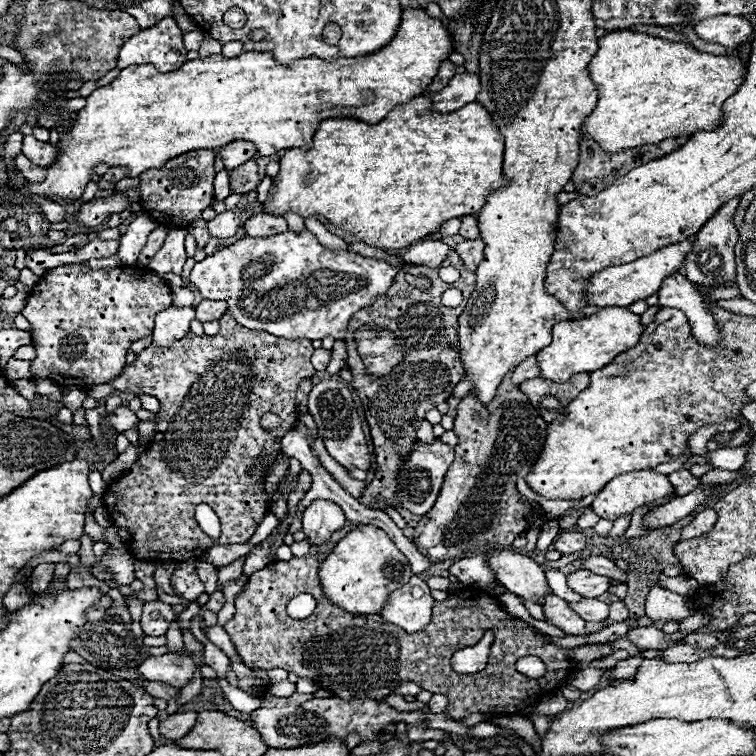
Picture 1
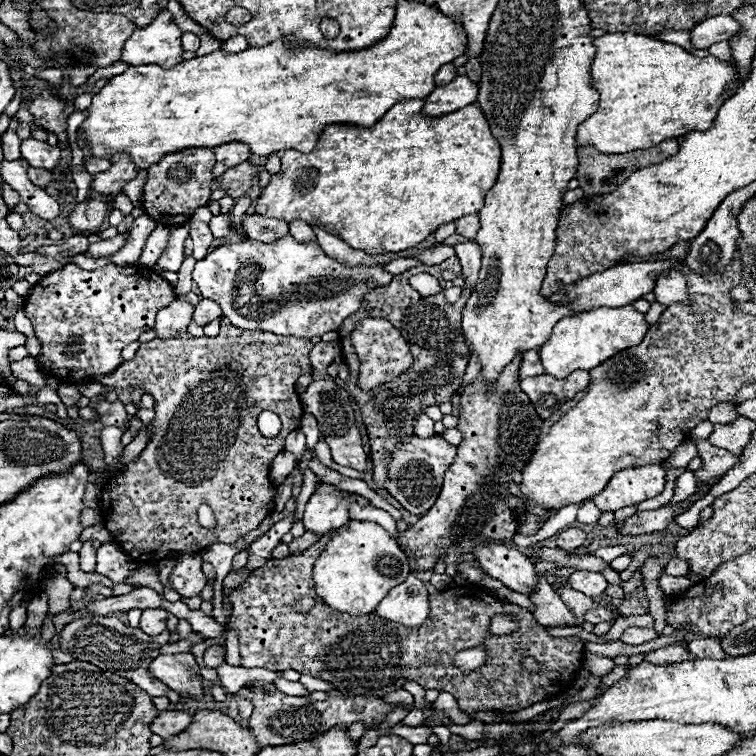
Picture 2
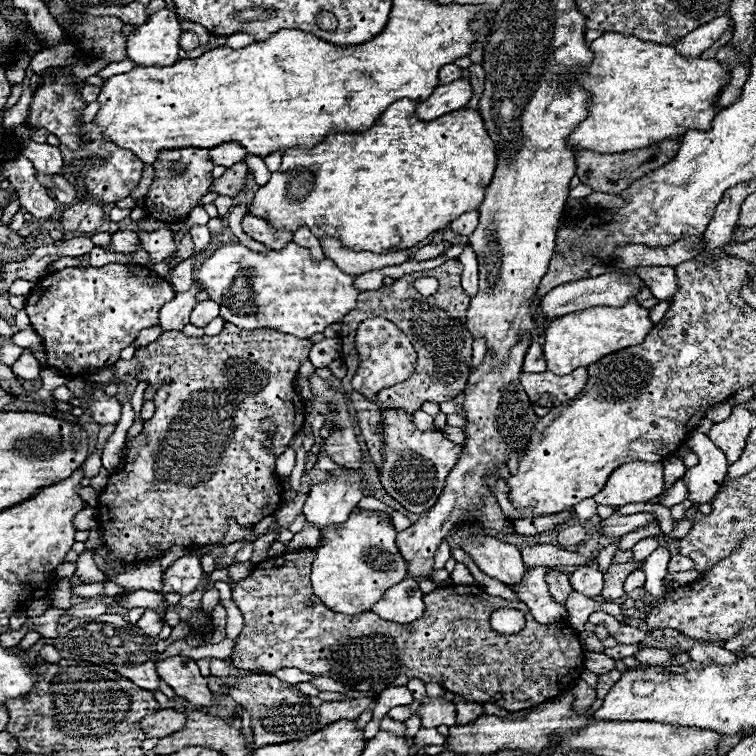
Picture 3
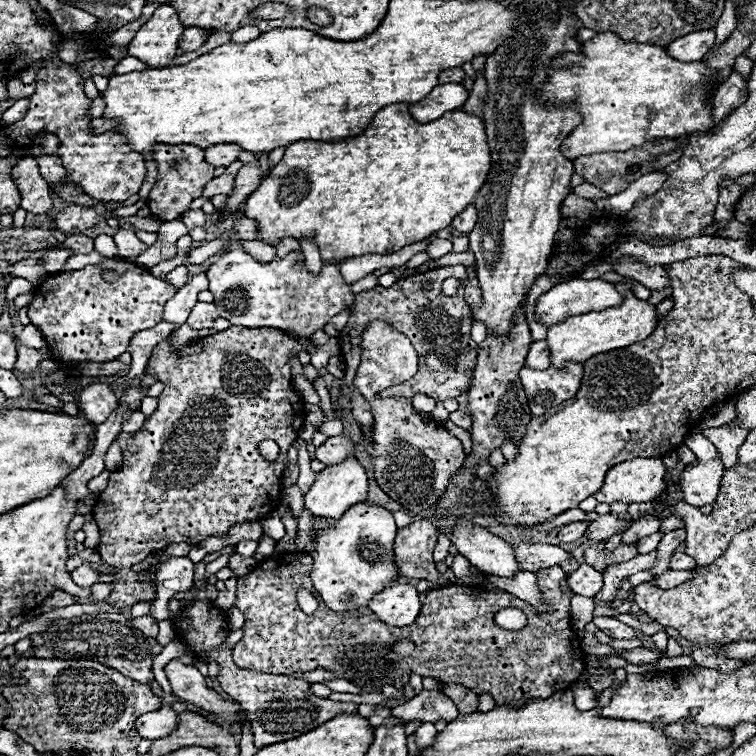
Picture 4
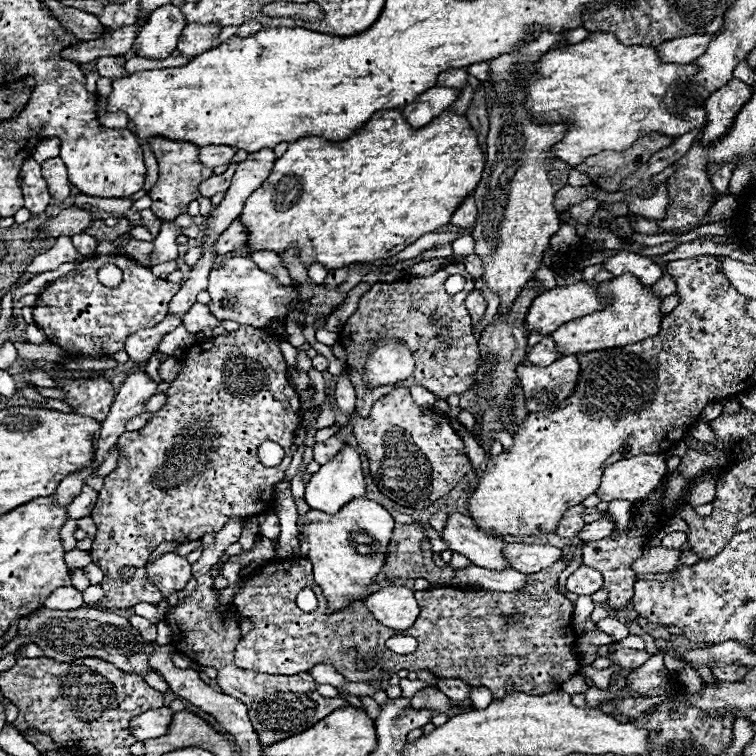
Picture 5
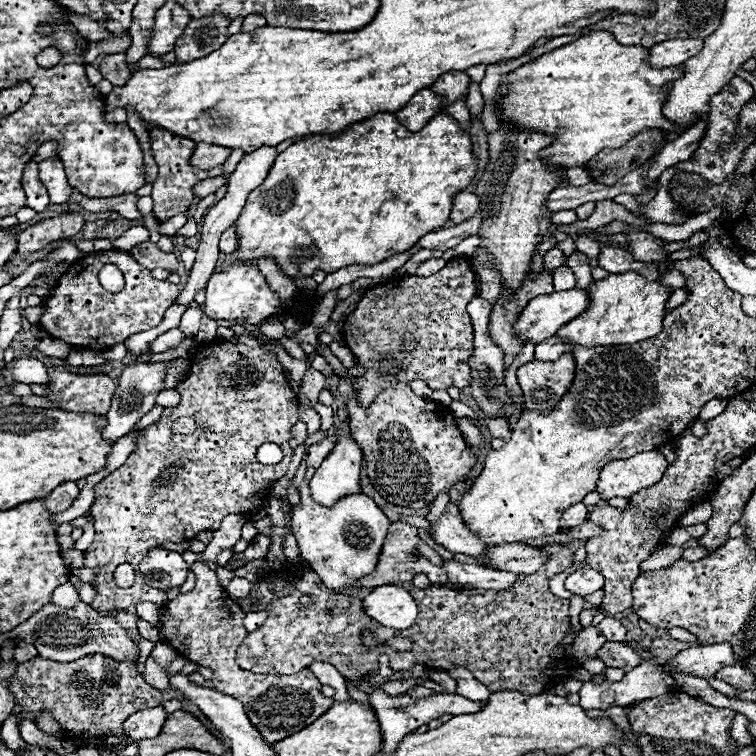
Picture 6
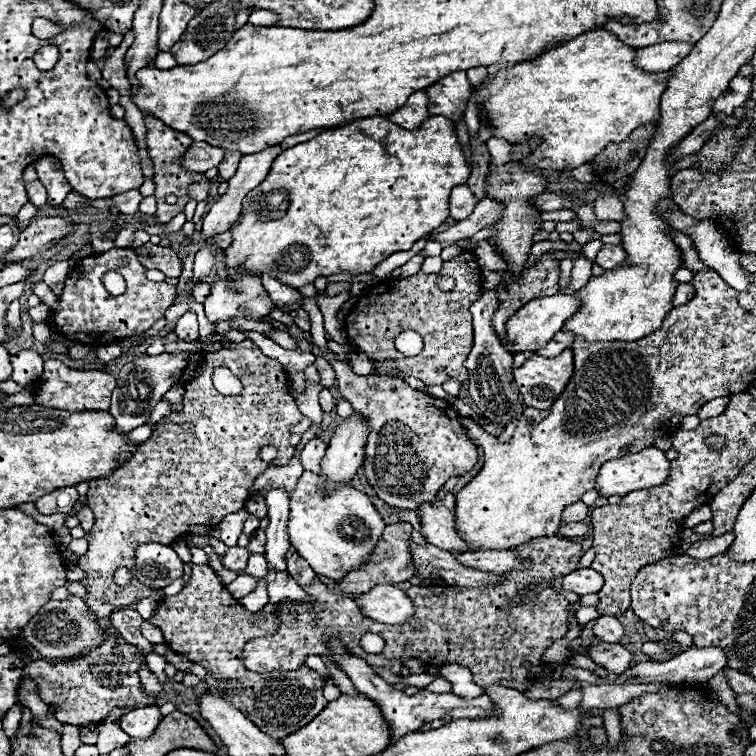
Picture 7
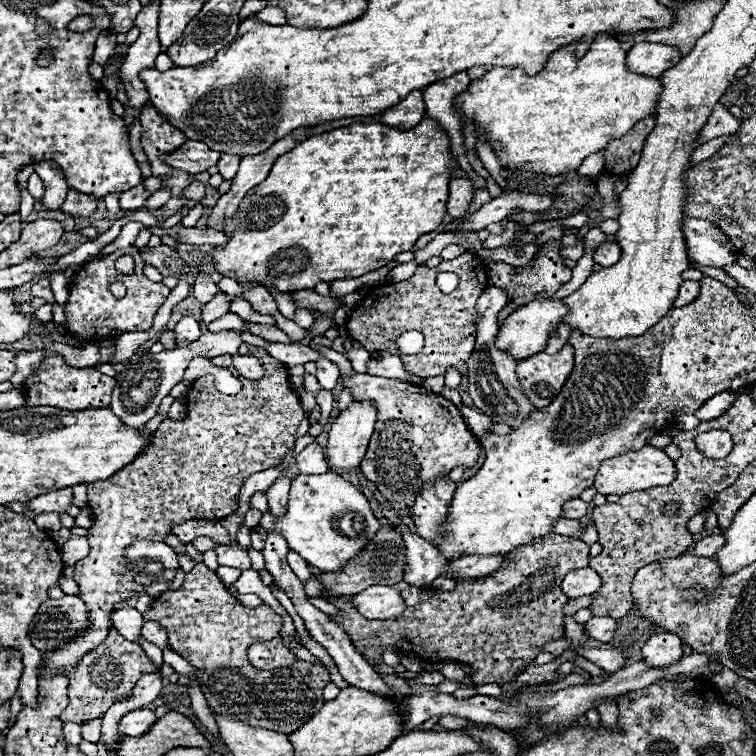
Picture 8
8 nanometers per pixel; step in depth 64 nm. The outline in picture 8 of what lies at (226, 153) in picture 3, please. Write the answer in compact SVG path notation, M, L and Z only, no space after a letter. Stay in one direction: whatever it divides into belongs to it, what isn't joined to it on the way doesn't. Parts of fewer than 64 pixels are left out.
M196 140L184 142L184 146L176 150L176 154L168 154L168 158L164 158L168 166L176 166L178 170L184 170L188 174L200 174L210 166L216 166L218 160L220 160L220 152L210 150L204 142L196 142Z

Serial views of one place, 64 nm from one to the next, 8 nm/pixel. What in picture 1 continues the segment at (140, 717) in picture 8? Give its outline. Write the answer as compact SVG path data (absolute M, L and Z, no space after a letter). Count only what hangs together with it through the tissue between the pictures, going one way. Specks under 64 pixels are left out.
M184 712L184 714L168 714L164 720L160 720L158 732L168 740L178 740L186 736L186 732L194 726L196 712Z

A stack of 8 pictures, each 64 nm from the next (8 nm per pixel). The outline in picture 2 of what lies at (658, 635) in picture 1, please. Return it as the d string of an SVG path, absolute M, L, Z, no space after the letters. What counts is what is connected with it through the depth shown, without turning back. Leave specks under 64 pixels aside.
M628 628L628 630L624 630L624 634L620 636L620 640L622 640L624 644L632 644L632 646L650 642L650 640L654 640L654 638L656 638L656 632L654 632L652 628Z

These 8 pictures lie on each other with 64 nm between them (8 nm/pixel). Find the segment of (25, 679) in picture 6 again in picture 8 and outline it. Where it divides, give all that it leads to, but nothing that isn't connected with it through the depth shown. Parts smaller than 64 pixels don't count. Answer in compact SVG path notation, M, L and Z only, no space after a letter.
M114 626L108 630L106 640L86 654L80 664L68 674L68 706L60 714L60 720L64 722L86 722L92 718L98 718L104 714L114 702L118 702L122 696L130 696L132 688L136 686L138 678L142 674L156 674L160 676L160 668L150 662L146 652L136 644L126 640Z

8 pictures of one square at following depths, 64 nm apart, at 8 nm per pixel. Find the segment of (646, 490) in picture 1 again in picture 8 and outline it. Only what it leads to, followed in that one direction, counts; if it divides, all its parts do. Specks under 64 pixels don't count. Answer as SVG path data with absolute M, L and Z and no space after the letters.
M644 446L640 450L632 450L632 452L624 452L620 456L614 456L614 458L608 458L598 474L596 474L596 480L594 480L594 488L608 496L608 494L628 494L628 492L634 492L634 490L648 490L648 488L654 488L654 486L668 486L672 484L676 478L676 468L674 468L674 462L664 454L664 450L660 448L654 448L654 446Z

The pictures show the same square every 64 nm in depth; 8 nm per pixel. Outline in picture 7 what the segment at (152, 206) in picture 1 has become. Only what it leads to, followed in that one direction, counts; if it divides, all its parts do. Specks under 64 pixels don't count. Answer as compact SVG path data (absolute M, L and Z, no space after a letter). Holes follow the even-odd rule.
M144 114L144 124L146 124L146 148L148 154L154 162L154 182L156 182L156 192L154 196L158 198L158 212L156 212L156 220L158 222L168 222L172 220L178 212L184 210L188 198L188 186L192 182L200 182L204 176L196 174L196 172L188 172L180 166L180 158L182 154L188 150L188 146L192 144L192 138L188 138L186 134L180 134L176 130L170 130L168 126L164 126L164 122L160 122L158 118L152 118L152 114ZM166 196L176 196L178 202L168 204L164 202Z

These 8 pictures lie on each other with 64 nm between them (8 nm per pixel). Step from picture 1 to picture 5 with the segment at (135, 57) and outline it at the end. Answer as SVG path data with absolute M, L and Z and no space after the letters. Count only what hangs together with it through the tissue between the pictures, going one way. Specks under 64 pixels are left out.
M164 4L156 8L146 26L140 30L134 52L146 58L168 58L176 50L176 42L186 26L182 10L174 4Z

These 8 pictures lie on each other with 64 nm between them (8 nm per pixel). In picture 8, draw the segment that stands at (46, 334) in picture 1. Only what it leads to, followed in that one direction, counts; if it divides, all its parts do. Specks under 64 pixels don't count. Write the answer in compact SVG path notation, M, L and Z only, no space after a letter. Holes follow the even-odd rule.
M136 246L118 248L116 252L112 252L112 254L106 256L106 258L92 258L92 260L88 260L86 264L82 264L80 270L74 274L74 278L72 278L72 282L70 282L68 304L64 306L64 314L66 314L66 318L68 318L68 330L70 330L70 334L80 336L80 338L84 338L86 342L100 342L102 338L114 338L114 336L118 336L118 334L122 334L122 332L144 332L144 330L150 330L150 328L152 328L152 318L154 318L156 310L158 310L158 308L164 304L164 300L168 298L170 288L166 288L162 282L152 282L152 280L148 280L148 278L142 274L142 268L144 268L144 260L142 260L142 256L140 256L140 252L138 252ZM124 254L132 256L134 262L136 262L136 270L134 270L134 274L130 274L130 276L122 276L122 274L114 268L116 258L118 258L118 256L124 256ZM116 280L120 280L120 282L126 286L126 296L124 296L122 300L116 300L116 298L110 294L110 284L116 282Z

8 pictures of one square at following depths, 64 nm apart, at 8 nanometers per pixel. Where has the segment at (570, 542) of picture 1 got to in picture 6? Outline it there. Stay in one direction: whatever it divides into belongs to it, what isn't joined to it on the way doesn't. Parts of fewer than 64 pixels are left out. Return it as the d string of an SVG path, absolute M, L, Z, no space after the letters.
M578 502L578 504L570 506L568 510L564 510L562 520L560 520L560 528L562 528L562 530L564 530L564 528L574 528L574 526L582 524L582 522L586 520L586 516L588 516L588 508L586 508L582 502Z

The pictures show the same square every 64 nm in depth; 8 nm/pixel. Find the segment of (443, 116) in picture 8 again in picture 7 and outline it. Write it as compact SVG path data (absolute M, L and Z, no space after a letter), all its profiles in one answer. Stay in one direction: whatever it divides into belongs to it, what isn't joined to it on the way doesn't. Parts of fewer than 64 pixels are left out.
M466 72L448 74L446 78L440 78L436 84L426 88L428 100L430 100L430 114L432 116L444 116L454 126L460 122L466 110L468 94L472 92L472 84L466 78Z

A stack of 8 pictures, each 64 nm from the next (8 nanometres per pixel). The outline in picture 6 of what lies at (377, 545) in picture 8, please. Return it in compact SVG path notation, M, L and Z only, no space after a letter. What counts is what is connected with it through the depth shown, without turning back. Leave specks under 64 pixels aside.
M402 520L392 522L392 526L388 528L388 538L384 540L384 550L380 552L380 562L376 562L376 570L368 578L360 578L360 582L356 582L356 586L354 586L354 590L360 592L360 590L372 590L372 588L384 586L384 584L410 582L420 572L426 574L432 584L448 584L446 572L440 566L430 564L424 556L418 554L416 540L418 540L418 532L408 522L402 522Z

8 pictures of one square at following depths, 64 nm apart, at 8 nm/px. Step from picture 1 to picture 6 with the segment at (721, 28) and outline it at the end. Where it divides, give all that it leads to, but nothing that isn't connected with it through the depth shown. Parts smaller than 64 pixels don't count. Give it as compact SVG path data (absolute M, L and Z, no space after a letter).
M668 40L648 48L648 62L652 66L680 66L702 48L702 40Z

